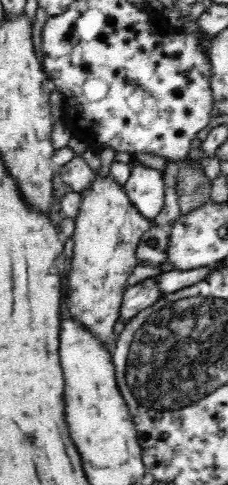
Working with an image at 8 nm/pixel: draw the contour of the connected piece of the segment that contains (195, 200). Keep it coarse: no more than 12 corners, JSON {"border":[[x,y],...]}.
{"border":[[179,162],[177,194],[181,214],[210,197],[202,167]]}

